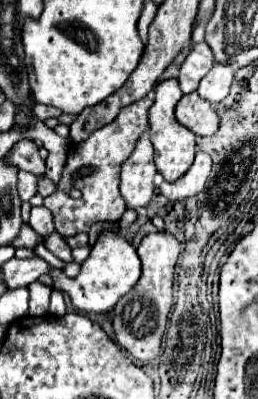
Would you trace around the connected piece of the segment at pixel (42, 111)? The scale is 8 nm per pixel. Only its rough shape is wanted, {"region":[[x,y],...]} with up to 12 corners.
{"region":[[37,103],[35,115],[45,121],[49,117],[61,117],[57,107]]}

